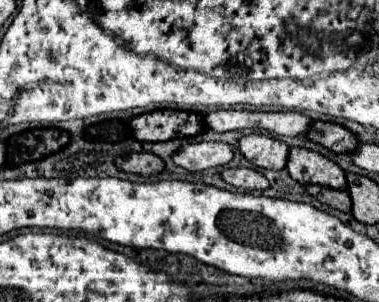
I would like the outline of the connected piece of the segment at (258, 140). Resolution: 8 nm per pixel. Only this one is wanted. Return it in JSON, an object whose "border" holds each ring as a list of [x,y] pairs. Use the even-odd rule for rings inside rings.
{"border":[[[250,134],[238,140],[238,150],[258,168],[282,170],[288,158],[288,146],[264,134]]]}

